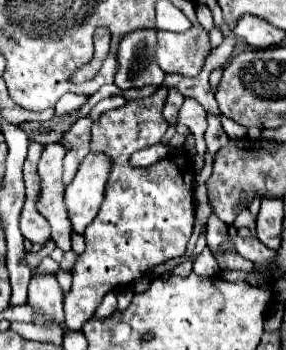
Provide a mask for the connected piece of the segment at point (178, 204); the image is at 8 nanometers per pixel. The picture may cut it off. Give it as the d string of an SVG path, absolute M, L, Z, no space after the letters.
M159 87L151 97L147 99L133 99L127 105L113 109L97 119L91 127L91 153L95 155L105 155L111 161L111 173L109 181L105 187L105 199L101 203L101 209L93 223L85 229L85 243L87 249L83 255L79 255L77 265L73 267L73 285L71 293L65 295L65 323L69 329L79 331L85 321L89 321L105 297L105 293L115 291L117 287L131 285L133 281L141 279L147 275L153 267L167 263L171 259L183 257L187 249L187 241L193 233L193 219L195 219L195 209L193 209L193 167L191 159L185 155L171 155L163 161L157 161L151 167L131 167L129 157L133 151L141 147L149 147L153 143L159 143L163 139L169 123L165 123L161 109L167 99L165 87Z

